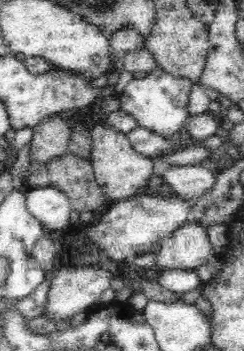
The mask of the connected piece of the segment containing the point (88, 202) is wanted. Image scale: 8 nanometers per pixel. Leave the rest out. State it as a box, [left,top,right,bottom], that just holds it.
[28,152,109,212]

